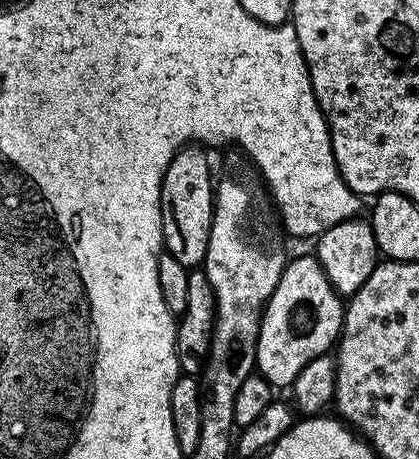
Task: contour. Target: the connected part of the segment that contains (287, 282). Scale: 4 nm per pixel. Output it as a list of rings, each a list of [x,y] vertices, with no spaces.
[[[314,255],[295,257],[286,262],[283,274],[263,310],[255,348],[255,369],[273,387],[294,386],[301,367],[324,356],[338,342],[343,331],[345,301],[335,290]]]

